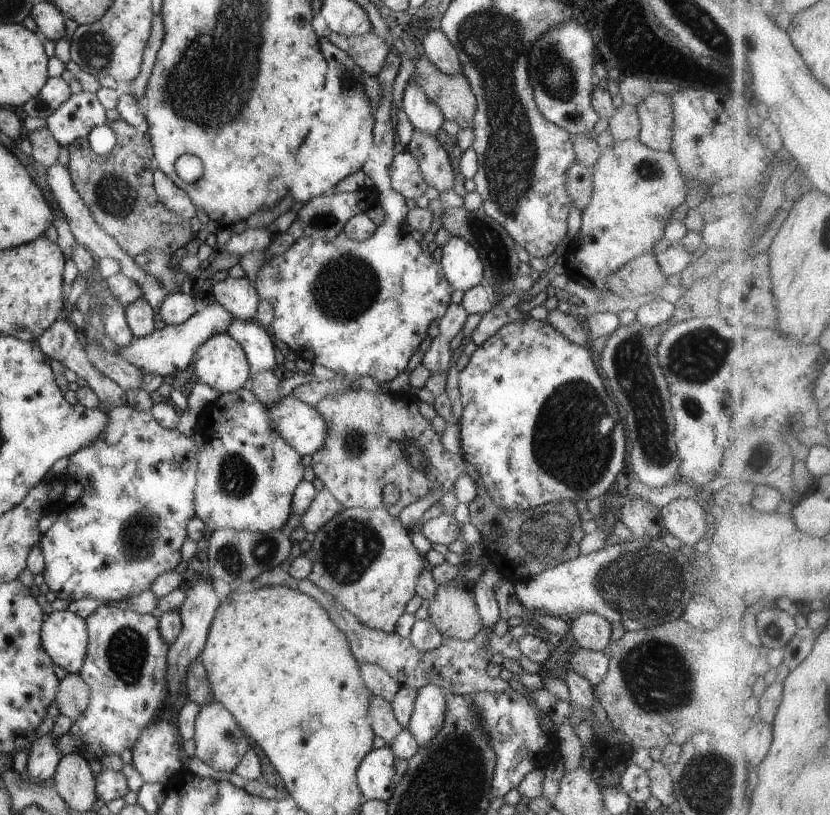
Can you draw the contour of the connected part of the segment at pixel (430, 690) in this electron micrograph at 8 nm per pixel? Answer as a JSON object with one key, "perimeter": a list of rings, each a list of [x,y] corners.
{"perimeter":[[[436,685],[418,689],[415,710],[406,728],[415,736],[419,747],[429,743],[442,728],[447,694],[448,690]]]}

